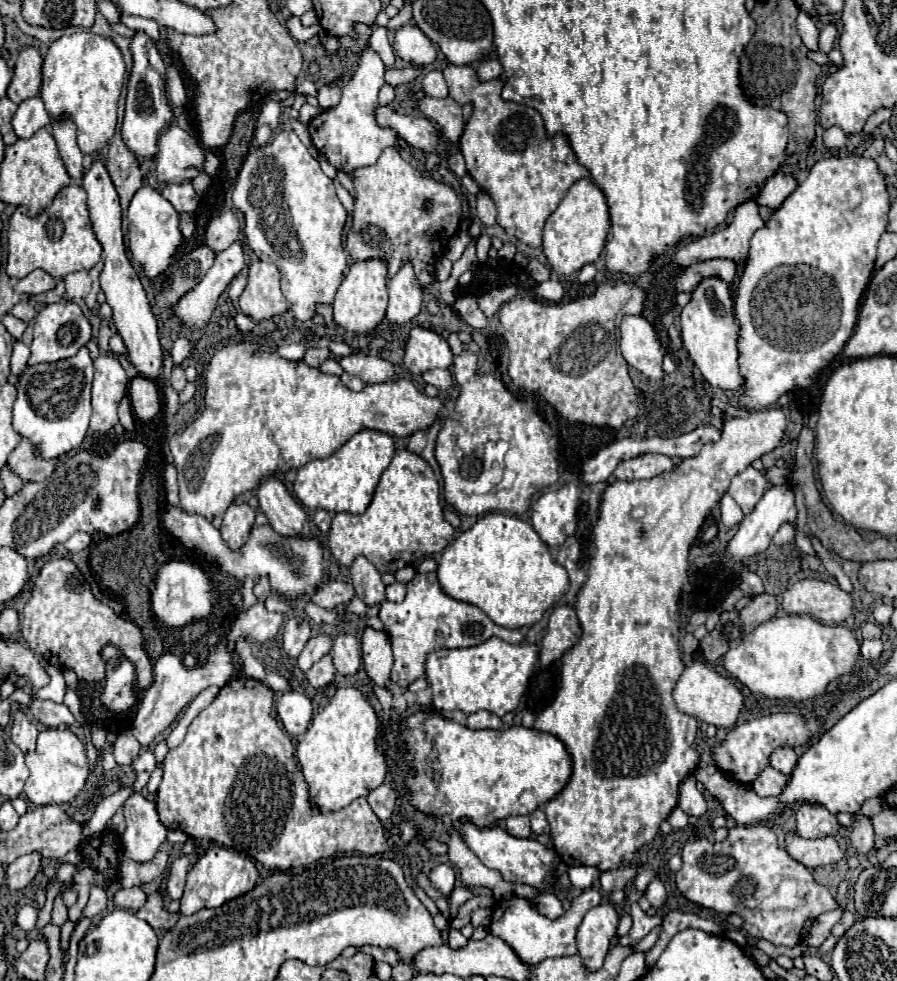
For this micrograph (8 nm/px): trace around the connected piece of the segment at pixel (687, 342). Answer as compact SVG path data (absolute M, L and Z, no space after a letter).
M710 276L700 280L700 284L692 290L690 302L682 308L680 314L682 324L682 342L690 354L690 360L702 372L702 378L712 388L722 390L738 390L744 384L744 378L738 370L738 324L734 318L732 298L728 284L718 276Z

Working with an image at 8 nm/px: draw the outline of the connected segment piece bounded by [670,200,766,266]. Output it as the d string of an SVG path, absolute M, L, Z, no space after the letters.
M744 202L736 208L734 212L734 220L722 228L722 230L716 230L714 234L708 234L708 236L702 236L702 238L694 238L692 242L684 244L684 246L678 246L670 260L678 266L688 266L688 264L694 264L694 262L702 262L702 260L710 260L710 258L728 258L728 260L734 260L734 262L742 262L746 260L748 256L748 242L752 238L752 234L756 230L760 230L766 222L762 220L762 216L758 214L758 206L756 202Z

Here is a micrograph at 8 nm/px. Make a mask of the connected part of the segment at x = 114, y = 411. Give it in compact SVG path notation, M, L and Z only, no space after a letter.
M100 354L94 360L94 386L92 386L92 420L94 432L108 432L118 424L118 404L126 392L126 372L118 358Z

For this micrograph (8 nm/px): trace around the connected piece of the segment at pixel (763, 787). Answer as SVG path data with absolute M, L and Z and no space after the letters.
M768 766L756 780L754 780L754 784L752 784L752 790L758 794L758 796L764 796L764 798L768 798L768 796L780 796L780 792L784 790L784 784L788 782L788 778L782 774L782 772L778 772L778 770L774 770L772 766Z

